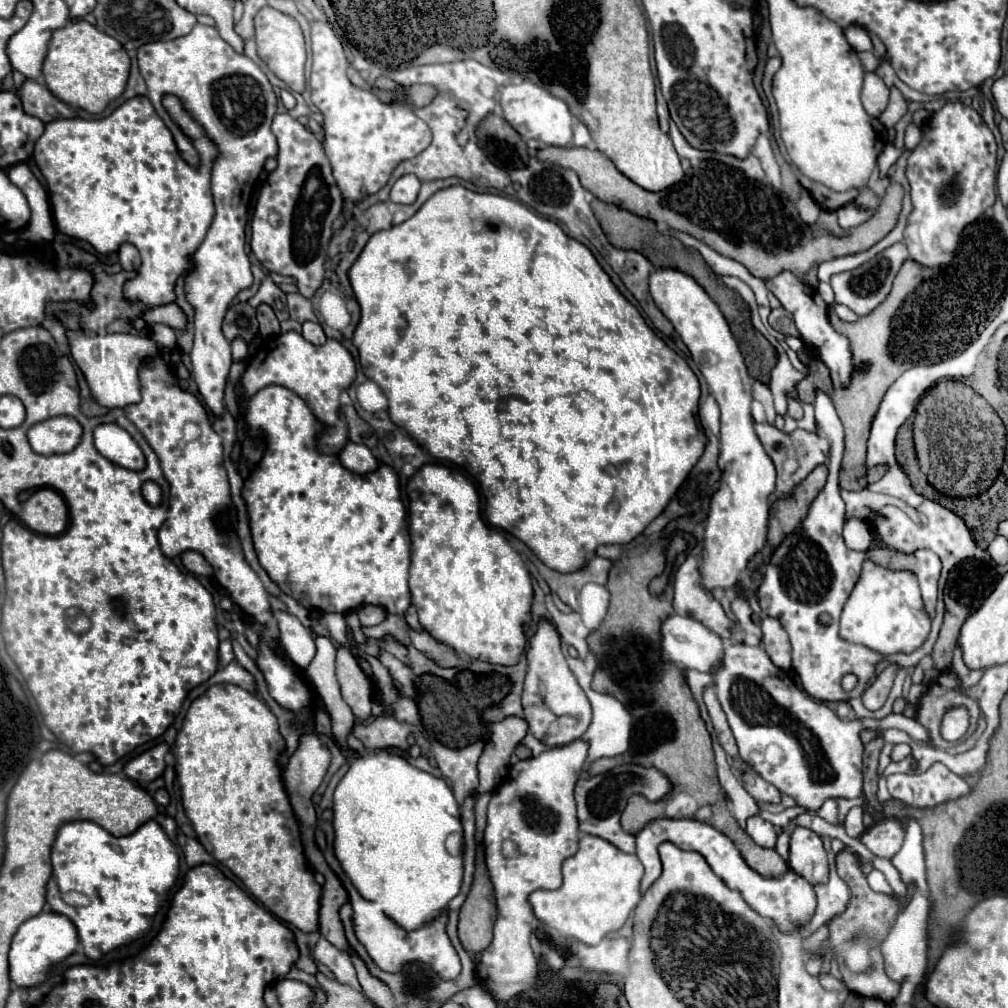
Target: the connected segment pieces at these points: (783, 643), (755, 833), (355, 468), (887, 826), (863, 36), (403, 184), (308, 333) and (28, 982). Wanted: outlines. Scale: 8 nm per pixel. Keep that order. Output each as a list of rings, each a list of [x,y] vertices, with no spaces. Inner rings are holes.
[[[763,617],[761,631],[763,631],[761,647],[765,649],[773,665],[779,667],[781,671],[789,671],[791,669],[791,645],[789,645],[789,637],[783,625],[773,617]]]
[[[759,815],[747,819],[747,835],[761,847],[775,847],[777,831],[769,821],[763,821]]]
[[[347,443],[345,449],[339,453],[339,459],[349,471],[353,471],[357,475],[371,473],[379,467],[379,461],[371,453],[371,449],[365,445],[357,445],[357,443]]]
[[[883,817],[873,823],[861,837],[861,843],[869,851],[883,851],[883,857],[893,857],[905,839],[905,825],[895,817]]]
[[[857,27],[857,31],[845,31],[845,37],[847,37],[849,45],[851,45],[857,53],[861,53],[861,51],[871,51],[871,39],[869,39],[869,35],[867,35],[865,29]]]
[[[403,175],[395,181],[395,185],[391,187],[389,199],[393,203],[413,203],[417,199],[419,193],[419,185],[421,181],[415,175]]]
[[[305,321],[305,323],[303,323],[301,335],[303,335],[309,343],[313,343],[313,345],[323,345],[323,343],[327,341],[321,325],[319,325],[319,323],[311,323],[311,321]]]
[[[39,913],[25,921],[19,931],[15,933],[11,941],[11,951],[9,951],[9,977],[17,987],[29,989],[29,987],[39,987],[45,983],[49,969],[55,963],[61,963],[65,957],[75,953],[77,949],[77,935],[75,927],[71,927],[69,919],[63,919],[63,915],[51,915],[51,913]]]

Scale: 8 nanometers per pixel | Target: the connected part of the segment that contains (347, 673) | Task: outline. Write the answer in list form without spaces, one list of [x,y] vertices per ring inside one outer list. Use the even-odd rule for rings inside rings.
[[[345,647],[337,649],[337,679],[341,685],[341,695],[355,713],[355,719],[369,719],[375,683],[363,673],[357,657]]]

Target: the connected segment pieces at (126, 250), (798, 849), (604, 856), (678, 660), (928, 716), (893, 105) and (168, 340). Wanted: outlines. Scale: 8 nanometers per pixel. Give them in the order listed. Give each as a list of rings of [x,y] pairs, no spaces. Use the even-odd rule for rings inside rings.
[[[129,243],[121,245],[121,249],[119,249],[119,261],[121,261],[121,265],[123,265],[125,271],[137,271],[139,265],[141,265],[139,251],[133,245],[129,245]]]
[[[795,827],[791,831],[791,847],[789,847],[789,867],[803,875],[809,883],[825,883],[829,875],[827,853],[823,849],[823,841],[817,833],[807,827]]]
[[[583,835],[579,851],[563,863],[563,885],[555,891],[533,891],[527,901],[535,917],[551,927],[552,933],[557,933],[552,936],[563,935],[565,939],[577,939],[585,945],[599,945],[605,935],[621,929],[629,913],[641,901],[641,877],[643,865],[637,855],[623,853],[605,839]]]
[[[669,615],[661,623],[661,661],[675,663],[683,669],[697,669],[697,671],[717,671],[723,655],[723,639],[717,633],[707,629],[703,623],[695,621],[693,617],[683,615]]]
[[[945,671],[927,687],[927,693],[921,699],[921,709],[917,709],[917,721],[929,729],[929,733],[933,737],[933,745],[941,747],[941,749],[953,747],[953,743],[949,743],[941,737],[941,721],[949,707],[967,707],[969,709],[971,727],[969,727],[965,739],[969,735],[973,735],[977,719],[979,719],[979,707],[975,707],[973,699],[967,699],[967,695],[963,695],[961,683],[955,677],[955,673]]]
[[[893,91],[893,95],[889,99],[889,107],[883,111],[883,115],[879,117],[879,121],[885,127],[893,127],[905,113],[907,113],[907,105],[903,103],[903,97],[899,95],[899,91]]]
[[[153,323],[149,325],[150,337],[165,347],[172,347],[176,345],[176,335],[170,327]]]

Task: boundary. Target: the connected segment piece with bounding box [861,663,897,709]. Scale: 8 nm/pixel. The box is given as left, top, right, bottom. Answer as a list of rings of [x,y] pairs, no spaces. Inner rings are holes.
[[[889,663],[889,665],[877,675],[875,683],[865,689],[865,693],[863,693],[861,699],[863,699],[863,705],[865,705],[867,709],[879,709],[879,707],[883,707],[883,703],[885,703],[889,691],[891,691],[891,685],[893,685],[895,675],[897,675],[897,665],[895,665],[895,663]]]

